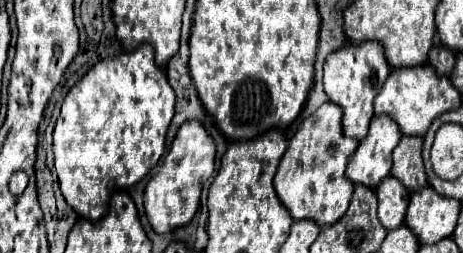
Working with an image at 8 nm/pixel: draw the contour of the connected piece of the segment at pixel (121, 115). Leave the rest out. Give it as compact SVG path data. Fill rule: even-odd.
M147 43L131 53L99 61L77 85L71 87L53 131L53 153L61 193L77 215L87 221L101 219L109 211L109 199L113 193L135 185L157 165L165 151L165 135L173 119L173 107L175 93L169 87L165 73L155 65L153 47Z

